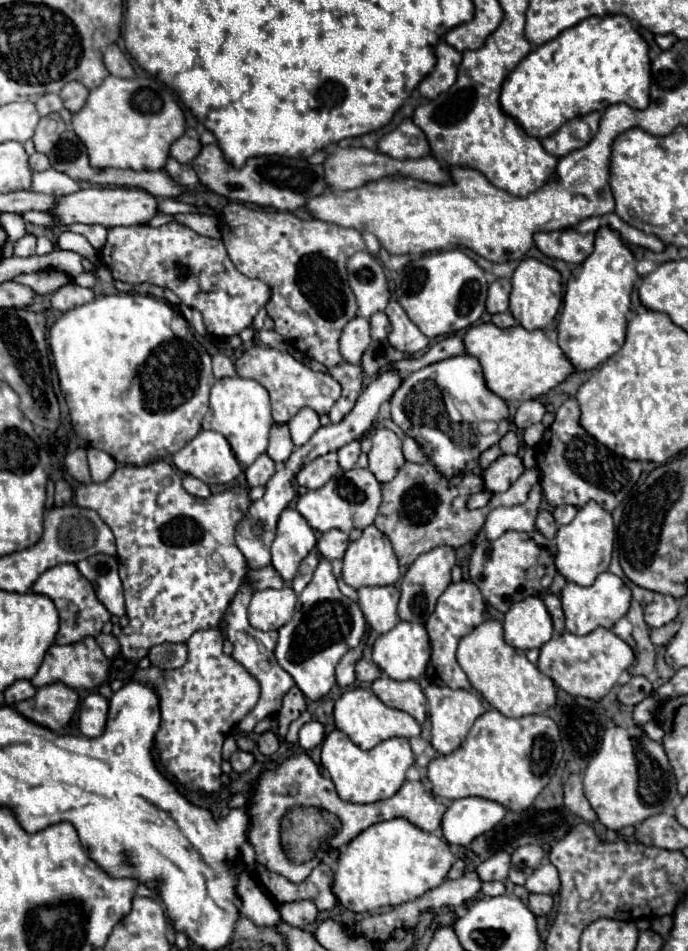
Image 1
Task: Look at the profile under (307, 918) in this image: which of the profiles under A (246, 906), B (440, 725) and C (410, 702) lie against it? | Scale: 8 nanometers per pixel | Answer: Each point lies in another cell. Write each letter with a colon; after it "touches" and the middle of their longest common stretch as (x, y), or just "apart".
A: touches (279, 912)
B: apart
C: apart

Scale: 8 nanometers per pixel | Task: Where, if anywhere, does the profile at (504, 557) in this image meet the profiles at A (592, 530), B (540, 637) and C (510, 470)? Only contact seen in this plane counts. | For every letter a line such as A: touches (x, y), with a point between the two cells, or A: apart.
A: touches (555, 554)
B: touches (523, 599)
C: apart

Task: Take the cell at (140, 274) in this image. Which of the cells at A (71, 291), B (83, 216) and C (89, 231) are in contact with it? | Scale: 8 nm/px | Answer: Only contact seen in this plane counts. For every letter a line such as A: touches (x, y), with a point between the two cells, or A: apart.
A: apart
B: touches (127, 226)
C: touches (105, 240)

